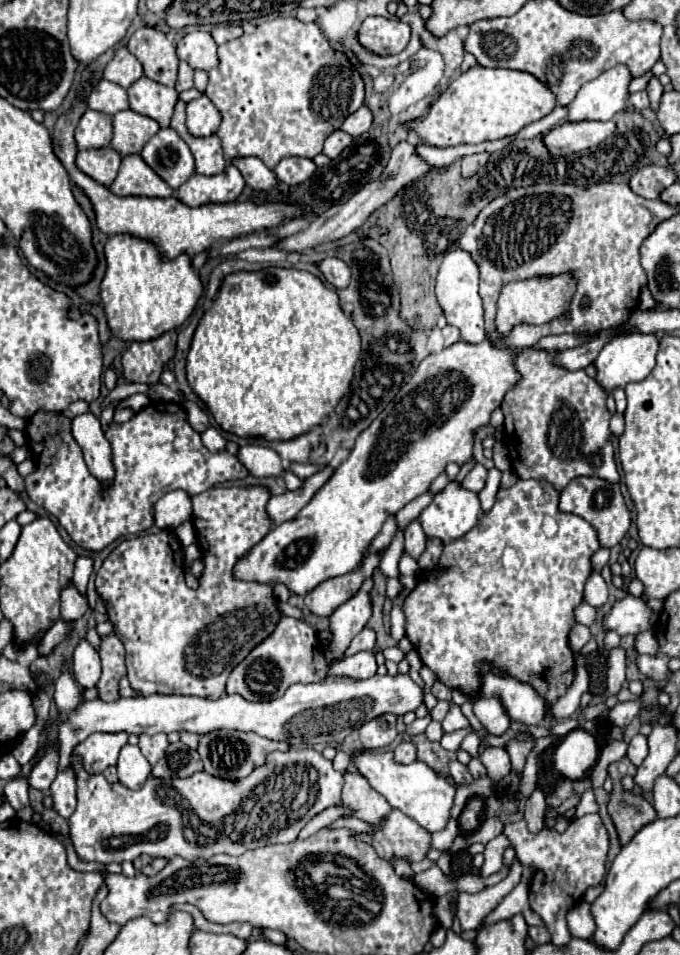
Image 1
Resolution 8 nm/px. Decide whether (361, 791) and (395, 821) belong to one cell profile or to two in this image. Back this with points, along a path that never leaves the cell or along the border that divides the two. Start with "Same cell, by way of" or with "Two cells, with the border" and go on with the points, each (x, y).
Two cells, with the border (371, 825), (381, 824), (386, 819), (386, 816), (388, 816), (388, 814), (390, 813), (391, 808)

